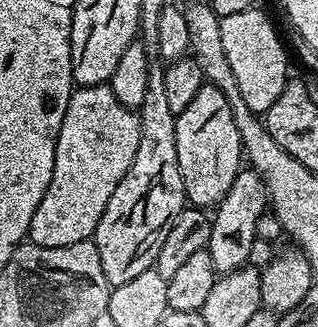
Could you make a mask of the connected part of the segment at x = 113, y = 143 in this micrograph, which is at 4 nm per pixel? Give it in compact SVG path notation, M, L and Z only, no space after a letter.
M108 84L74 89L55 144L51 184L47 184L35 216L31 216L28 241L47 248L90 241L107 200L111 200L111 192L119 188L119 180L127 176L127 168L131 168L131 160L139 152L140 135L140 113L134 107L119 104Z

